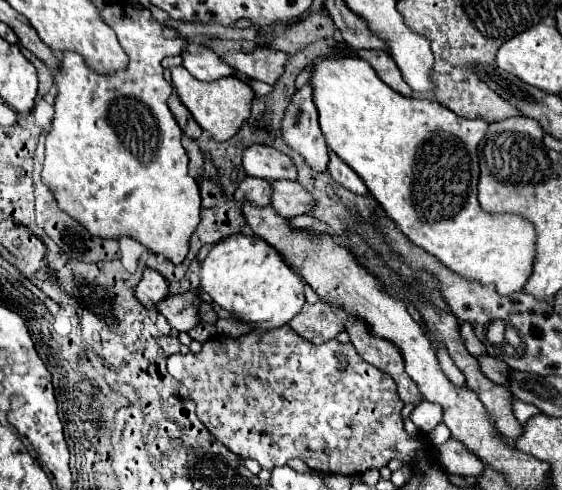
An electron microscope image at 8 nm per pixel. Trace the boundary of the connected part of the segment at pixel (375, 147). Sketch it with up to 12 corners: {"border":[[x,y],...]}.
{"border":[[324,60],[328,148],[414,244],[504,296],[536,232],[476,200],[484,120]]}

